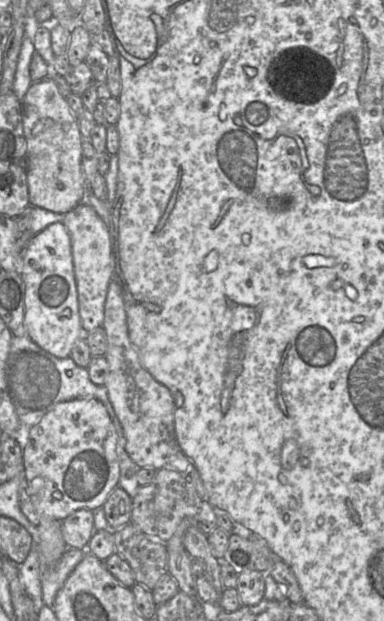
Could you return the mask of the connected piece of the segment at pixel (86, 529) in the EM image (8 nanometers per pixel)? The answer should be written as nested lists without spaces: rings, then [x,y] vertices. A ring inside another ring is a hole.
[[[80,509],[61,522],[64,541],[69,548],[87,550],[88,543],[96,531],[94,511]]]

